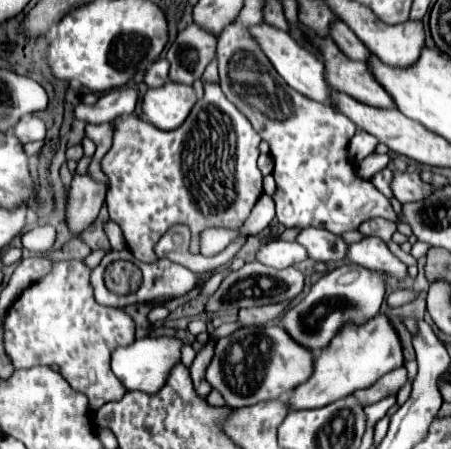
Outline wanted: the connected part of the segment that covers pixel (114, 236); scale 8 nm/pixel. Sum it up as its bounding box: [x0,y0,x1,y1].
[104,221,126,249]

